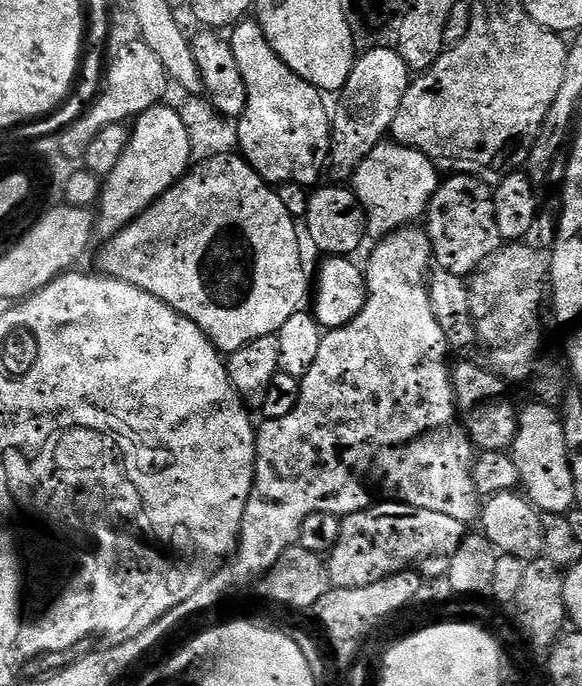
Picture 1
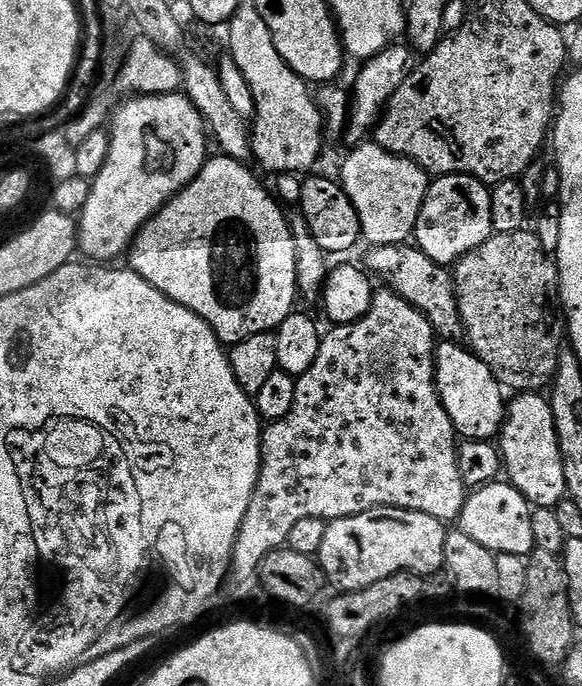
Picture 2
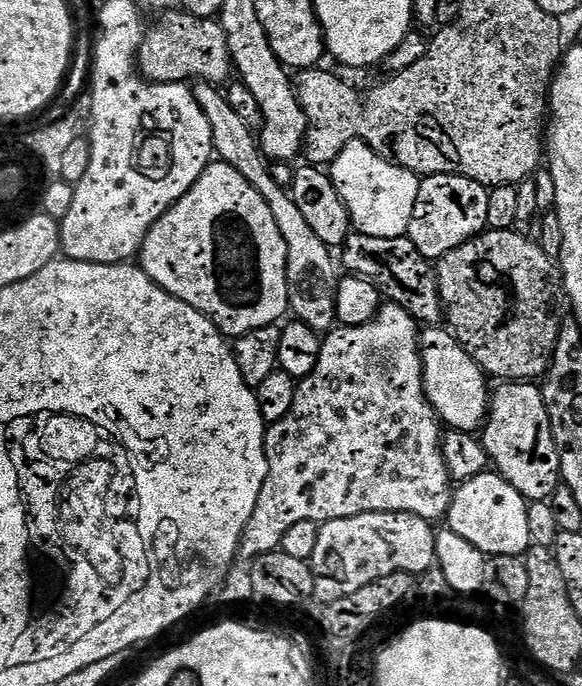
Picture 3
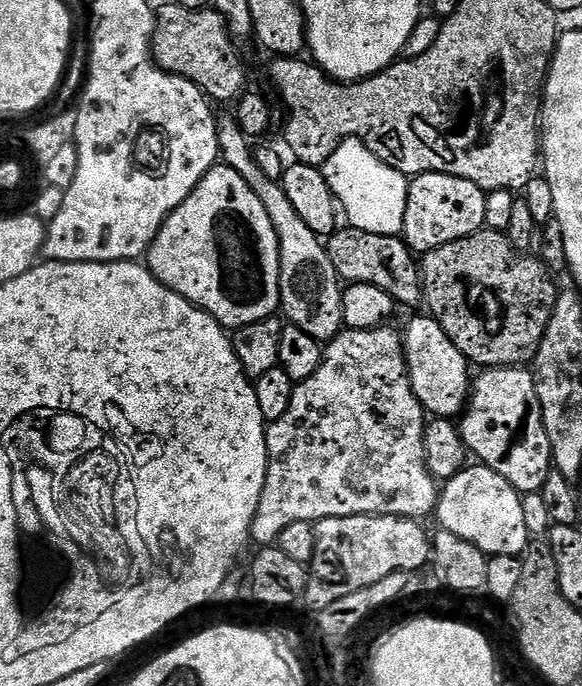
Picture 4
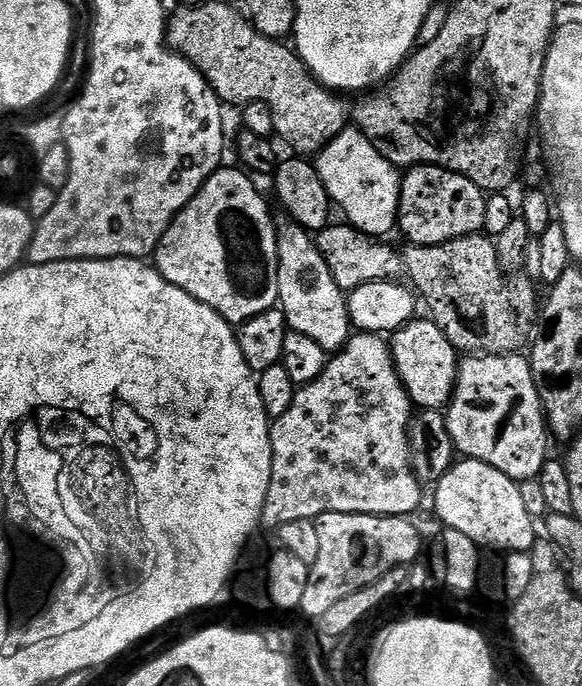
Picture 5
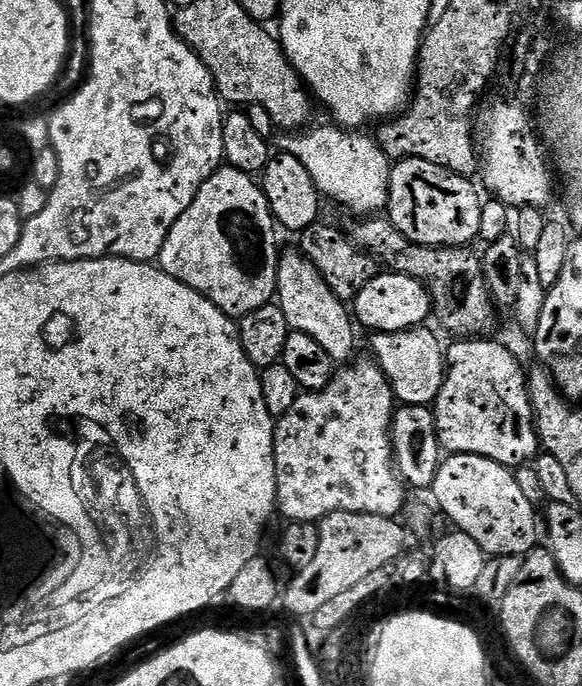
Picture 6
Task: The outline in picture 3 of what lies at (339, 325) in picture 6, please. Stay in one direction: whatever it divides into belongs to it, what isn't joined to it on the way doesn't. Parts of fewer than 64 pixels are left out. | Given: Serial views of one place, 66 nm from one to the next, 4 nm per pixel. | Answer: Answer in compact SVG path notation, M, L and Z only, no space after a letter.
M203 82L195 85L196 101L202 106L206 120L211 124L212 147L215 155L223 163L234 166L262 198L266 198L266 206L270 206L270 214L274 214L274 222L278 222L278 230L282 230L282 238L286 238L288 302L291 313L304 324L319 332L329 331L337 321L336 296L340 281L338 266L334 264L333 249L328 247L313 228L306 223L302 210L298 210L298 202L294 202L291 191L283 188L274 180L273 165L260 148L257 133L234 111L234 105L228 101L227 95L215 84Z

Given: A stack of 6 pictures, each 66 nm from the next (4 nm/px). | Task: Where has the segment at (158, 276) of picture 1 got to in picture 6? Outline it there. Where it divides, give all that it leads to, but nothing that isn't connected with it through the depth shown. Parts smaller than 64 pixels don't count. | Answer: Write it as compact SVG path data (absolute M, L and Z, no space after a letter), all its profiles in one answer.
M221 166L215 174L198 190L194 202L174 222L170 234L166 234L166 242L158 257L158 266L166 274L178 278L195 292L207 296L218 310L228 316L239 318L258 310L262 306L273 303L277 295L276 272L279 270L281 249L276 249L276 232L278 225L272 216L268 199L264 197L263 187L256 184L249 173Z

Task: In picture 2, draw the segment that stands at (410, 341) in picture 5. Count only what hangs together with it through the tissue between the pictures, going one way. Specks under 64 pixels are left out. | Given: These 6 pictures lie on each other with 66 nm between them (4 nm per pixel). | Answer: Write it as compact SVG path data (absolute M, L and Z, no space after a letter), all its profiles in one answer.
M460 342L441 343L434 353L434 359L436 389L446 414L450 414L457 437L461 441L495 441L508 418L508 404L504 400L506 389L500 379L492 373L490 366L486 366L486 362L482 362L482 358L478 358L475 352Z

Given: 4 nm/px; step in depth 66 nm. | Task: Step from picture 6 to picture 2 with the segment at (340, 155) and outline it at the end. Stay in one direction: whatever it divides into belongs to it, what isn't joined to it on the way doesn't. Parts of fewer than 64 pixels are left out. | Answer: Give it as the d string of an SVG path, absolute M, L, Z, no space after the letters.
M365 142L353 147L340 168L339 183L344 186L344 193L354 202L354 210L358 210L360 234L369 245L402 244L413 239L418 222L418 214L422 210L422 202L428 193L429 173L425 172L415 160L404 156L396 156L386 151L375 142Z

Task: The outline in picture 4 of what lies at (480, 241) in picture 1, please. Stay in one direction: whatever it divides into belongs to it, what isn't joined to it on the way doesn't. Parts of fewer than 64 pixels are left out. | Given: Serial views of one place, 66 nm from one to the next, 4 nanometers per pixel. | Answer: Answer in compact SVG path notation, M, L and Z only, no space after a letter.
M427 172L415 177L411 181L408 193L408 213L404 219L403 239L408 241L408 247L416 254L433 252L450 242L458 242L485 227L487 201L488 197L484 189L474 186L474 182L466 178L458 178L441 172Z

